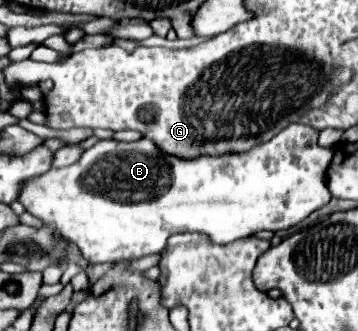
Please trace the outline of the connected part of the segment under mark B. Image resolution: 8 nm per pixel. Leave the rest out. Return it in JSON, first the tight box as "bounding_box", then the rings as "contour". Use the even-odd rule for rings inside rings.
{"bounding_box":[18,124,334,264],"contour":[[[302,124],[284,128],[270,142],[260,144],[246,154],[206,156],[196,160],[168,156],[148,138],[138,142],[100,140],[85,150],[76,164],[48,170],[48,174],[26,182],[18,200],[32,216],[40,218],[44,224],[52,224],[64,238],[74,242],[88,262],[114,264],[118,260],[136,260],[148,254],[158,254],[166,248],[170,236],[182,232],[198,232],[210,236],[212,242],[230,244],[260,230],[278,232],[296,226],[314,210],[328,204],[330,190],[326,188],[324,176],[332,162],[332,154],[334,148],[318,146],[318,130]]]}

